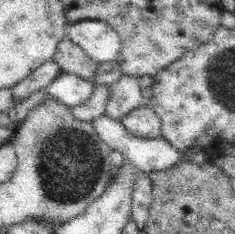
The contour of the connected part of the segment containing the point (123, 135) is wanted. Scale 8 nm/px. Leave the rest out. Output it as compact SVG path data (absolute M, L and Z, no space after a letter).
M101 112L101 118L93 120L91 125L95 127L97 135L99 135L99 138L101 138L103 142L106 142L112 148L112 150L118 150L121 152L124 160L128 160L128 162L130 162L135 168L138 168L140 172L142 171L143 173L150 173L151 171L165 170L167 168L171 168L171 166L173 166L175 163L179 163L183 160L183 152L171 145L171 143L169 143L165 137L158 136L157 138L139 138L137 136L133 136L131 133L129 133L129 131L127 131L127 129L125 129L121 121L111 120L111 117L109 117L106 113L105 116L102 116Z

